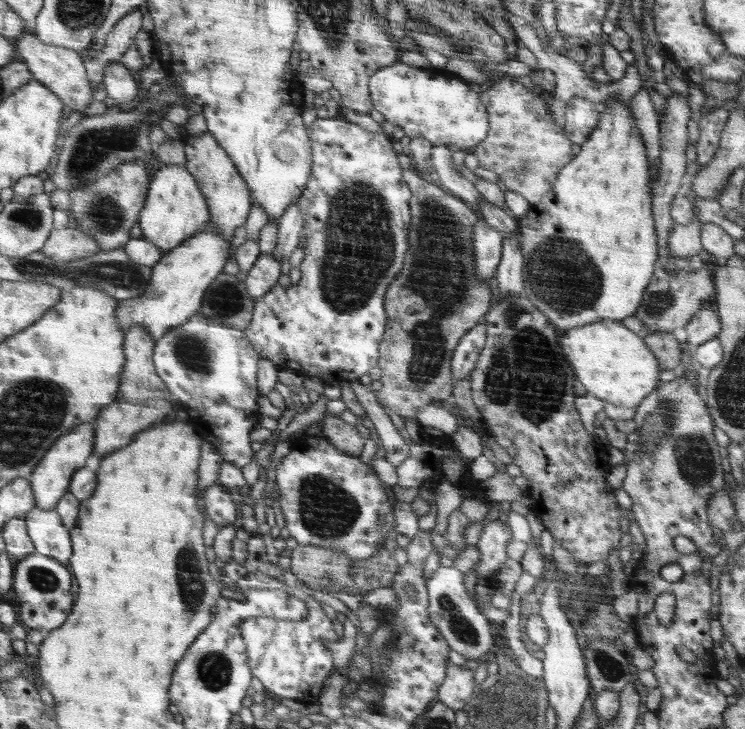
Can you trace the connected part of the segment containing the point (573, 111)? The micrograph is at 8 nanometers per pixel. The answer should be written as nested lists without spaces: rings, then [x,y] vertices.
[[[581,96],[567,102],[566,123],[563,131],[576,144],[584,144],[599,123],[601,110],[597,105]]]

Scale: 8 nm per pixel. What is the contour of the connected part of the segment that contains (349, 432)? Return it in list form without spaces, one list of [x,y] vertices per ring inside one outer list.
[[[329,413],[326,414],[323,424],[323,435],[328,442],[349,455],[360,456],[365,439],[355,427],[344,422],[338,415]]]

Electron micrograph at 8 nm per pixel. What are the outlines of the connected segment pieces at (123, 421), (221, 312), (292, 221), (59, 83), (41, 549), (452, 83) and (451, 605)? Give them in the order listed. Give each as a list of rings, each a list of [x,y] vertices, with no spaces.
[[[136,325],[135,328],[128,329],[126,340],[123,342],[123,351],[127,363],[124,366],[122,382],[119,386],[120,398],[96,418],[96,454],[106,456],[134,440],[134,434],[150,428],[156,422],[162,422],[168,412],[172,412],[172,402],[166,384],[154,370],[152,364],[152,350],[155,350],[155,339],[143,326]]]
[[[220,274],[202,299],[202,308],[198,312],[206,318],[242,330],[253,320],[255,302],[248,294],[245,281],[236,275]]]
[[[299,198],[296,204],[288,206],[288,210],[279,218],[278,242],[271,253],[282,264],[290,257],[300,244],[300,235],[303,229],[304,217],[299,209]]]
[[[32,25],[31,29],[26,31],[16,42],[16,45],[18,53],[31,68],[33,78],[44,83],[48,90],[55,91],[55,94],[62,99],[64,106],[69,106],[73,111],[80,112],[89,106],[92,102],[92,88],[90,88],[90,79],[86,78],[82,53],[43,43],[33,31]]]
[[[32,509],[26,519],[32,542],[35,545],[35,552],[55,558],[64,565],[68,564],[74,556],[71,531],[55,509]]]
[[[402,62],[381,68],[370,78],[371,101],[388,122],[400,126],[405,135],[424,137],[433,145],[473,150],[490,132],[490,118],[480,100],[466,81],[436,74],[432,68],[418,68]]]
[[[440,566],[426,580],[426,588],[429,598],[427,613],[446,640],[450,650],[462,654],[468,660],[478,660],[494,649],[494,626],[483,615],[481,608],[464,586],[463,572],[458,571],[454,566]]]

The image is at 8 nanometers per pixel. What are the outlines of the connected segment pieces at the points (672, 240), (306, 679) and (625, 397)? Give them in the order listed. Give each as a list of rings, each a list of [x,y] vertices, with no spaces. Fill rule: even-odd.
[[[693,208],[693,220],[691,220],[690,224],[674,223],[669,236],[669,251],[672,257],[683,262],[691,256],[703,252],[701,226],[702,223],[697,218],[695,208]]]
[[[308,592],[304,604],[307,615],[302,620],[248,617],[242,622],[240,631],[247,640],[251,669],[264,688],[280,698],[292,698],[310,705],[319,700],[318,692],[334,670],[328,644],[338,643],[341,638],[332,630],[330,618],[324,614],[318,601],[308,596]]]
[[[603,320],[562,330],[564,354],[575,368],[577,382],[605,403],[626,408],[638,407],[658,385],[661,371],[656,356],[650,352],[643,338],[621,321]]]

